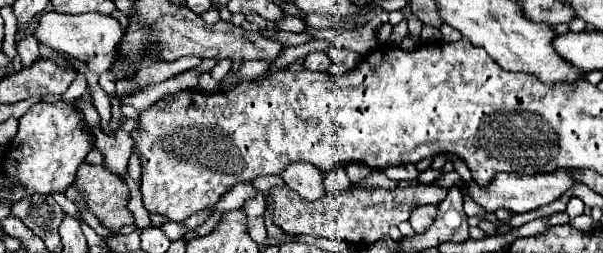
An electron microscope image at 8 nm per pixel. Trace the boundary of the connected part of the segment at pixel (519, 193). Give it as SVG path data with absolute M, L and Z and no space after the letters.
M554 169L550 173L534 173L534 175L520 175L520 173L498 173L498 177L494 177L490 189L482 189L476 183L472 183L468 187L470 197L482 205L488 213L494 213L496 209L504 207L510 209L514 213L526 213L526 211L534 211L540 209L544 205L550 205L554 201L558 201L566 191L570 191L578 181L574 179L574 169Z

